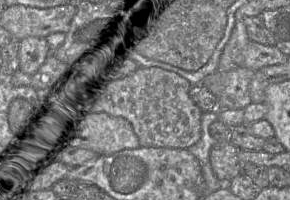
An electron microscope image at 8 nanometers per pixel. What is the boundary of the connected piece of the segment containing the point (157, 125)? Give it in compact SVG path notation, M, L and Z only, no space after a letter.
M144 68L138 77L115 85L86 86L85 114L124 118L137 135L141 147L188 149L201 138L203 112L190 96L194 86L180 75L160 68Z

